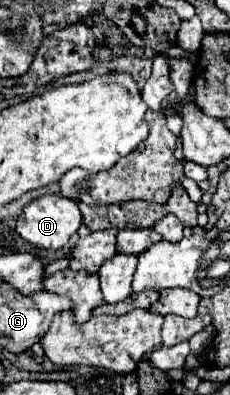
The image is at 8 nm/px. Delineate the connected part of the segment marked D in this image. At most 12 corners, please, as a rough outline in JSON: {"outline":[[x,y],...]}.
{"outline":[[45,194],[23,208],[17,234],[59,250],[81,226],[77,202]]}

